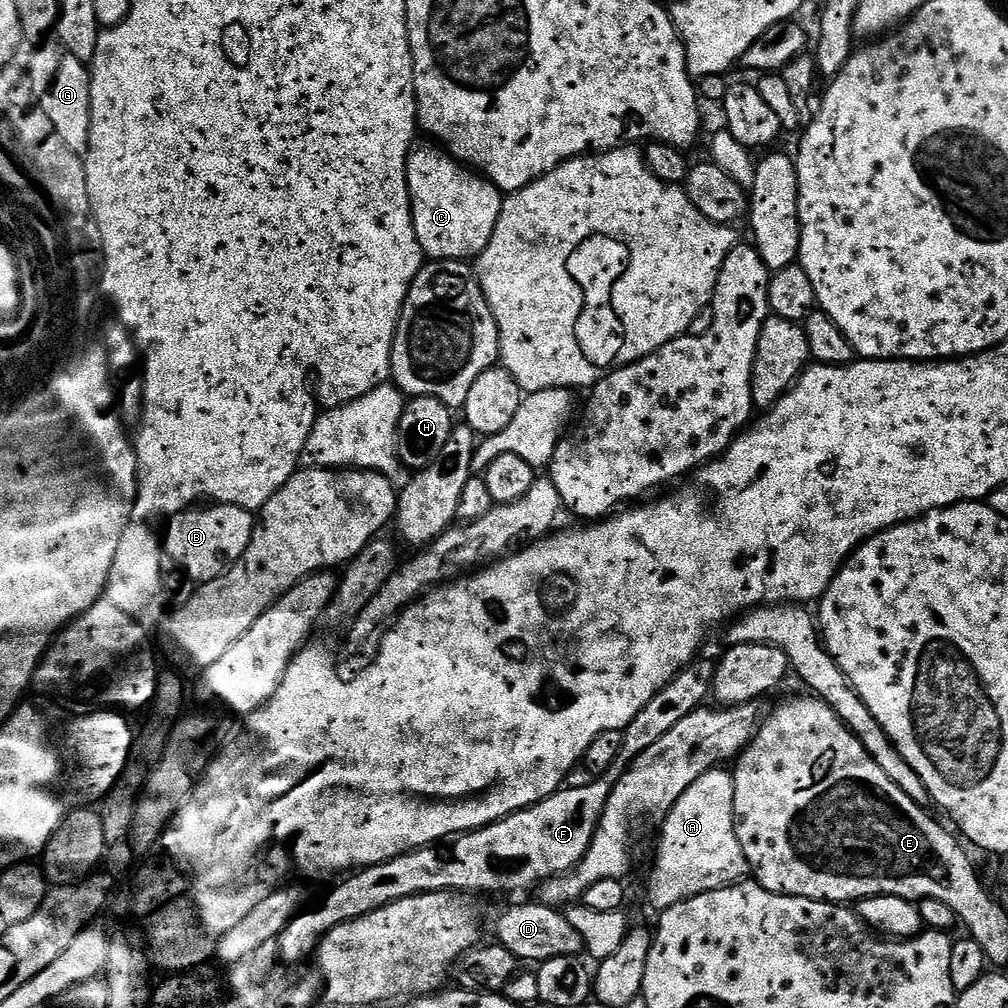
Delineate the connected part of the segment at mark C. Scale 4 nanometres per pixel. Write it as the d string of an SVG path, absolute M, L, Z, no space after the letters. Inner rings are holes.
M432 142L427 143L417 143L413 147L412 153L408 156L408 169L406 170L412 203L412 221L414 230L418 234L418 242L429 261L471 261L487 250L490 238L494 234L494 226L498 226L498 218L504 215L505 197L491 180L449 156L443 147Z

